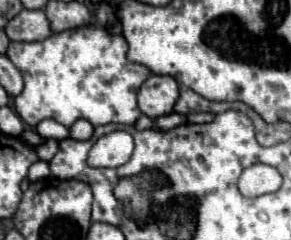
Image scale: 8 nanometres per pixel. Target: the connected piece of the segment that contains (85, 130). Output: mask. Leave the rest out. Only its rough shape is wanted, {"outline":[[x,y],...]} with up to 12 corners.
{"outline":[[78,120],[70,128],[70,138],[88,140],[94,126]]}

